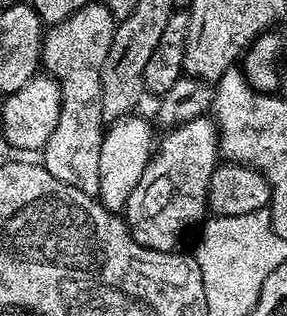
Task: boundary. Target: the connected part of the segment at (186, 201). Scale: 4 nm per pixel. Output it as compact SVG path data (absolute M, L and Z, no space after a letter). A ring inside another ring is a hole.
M208 115L169 128L164 135L161 141L159 138L146 171L142 171L134 195L130 195L126 220L128 232L139 245L171 253L181 248L180 240L188 229L195 230L205 220L210 175L214 175L221 152L216 122Z

